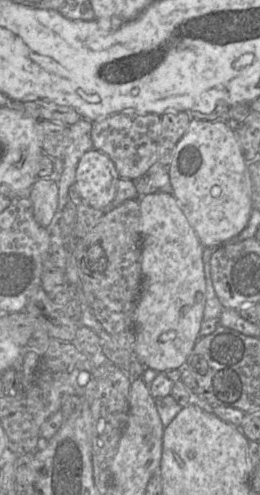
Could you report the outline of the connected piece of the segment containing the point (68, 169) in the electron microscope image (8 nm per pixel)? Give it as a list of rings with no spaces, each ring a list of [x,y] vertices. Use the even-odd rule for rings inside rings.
[[[81,118],[76,123],[69,126],[69,145],[65,151],[65,155],[63,159],[63,171],[60,179],[58,180],[58,207],[57,212],[55,214],[55,219],[59,219],[59,227],[60,227],[60,218],[62,216],[62,212],[69,202],[68,191],[72,184],[75,183],[76,169],[80,158],[83,156],[85,152],[90,149],[93,149],[93,143],[91,138],[91,129],[92,129],[91,121]]]

